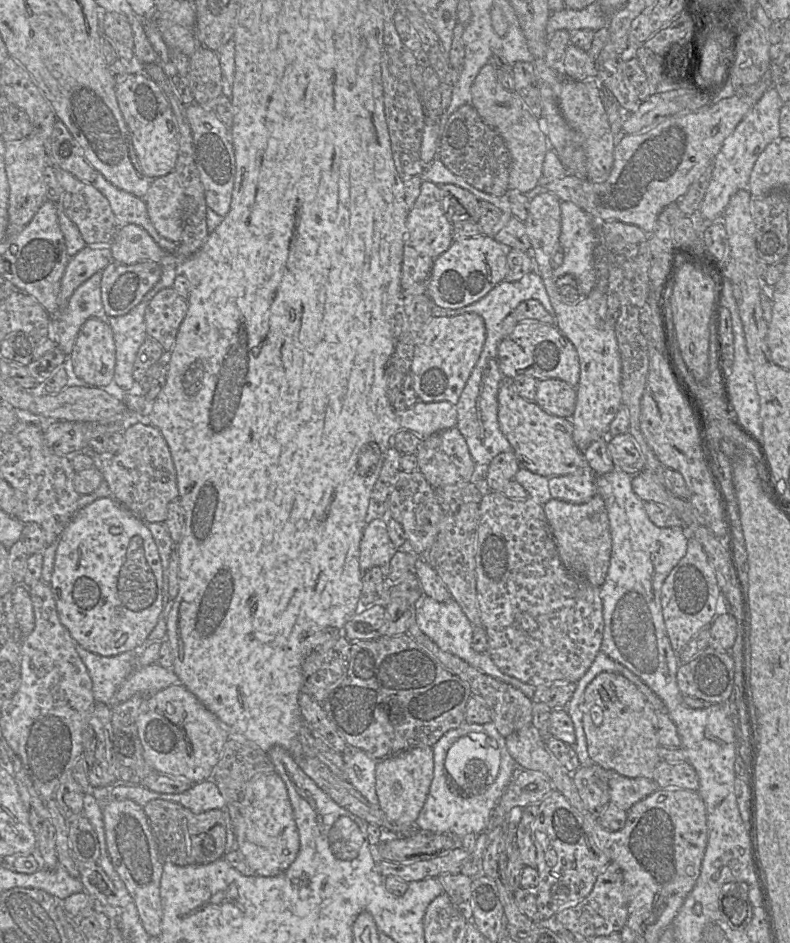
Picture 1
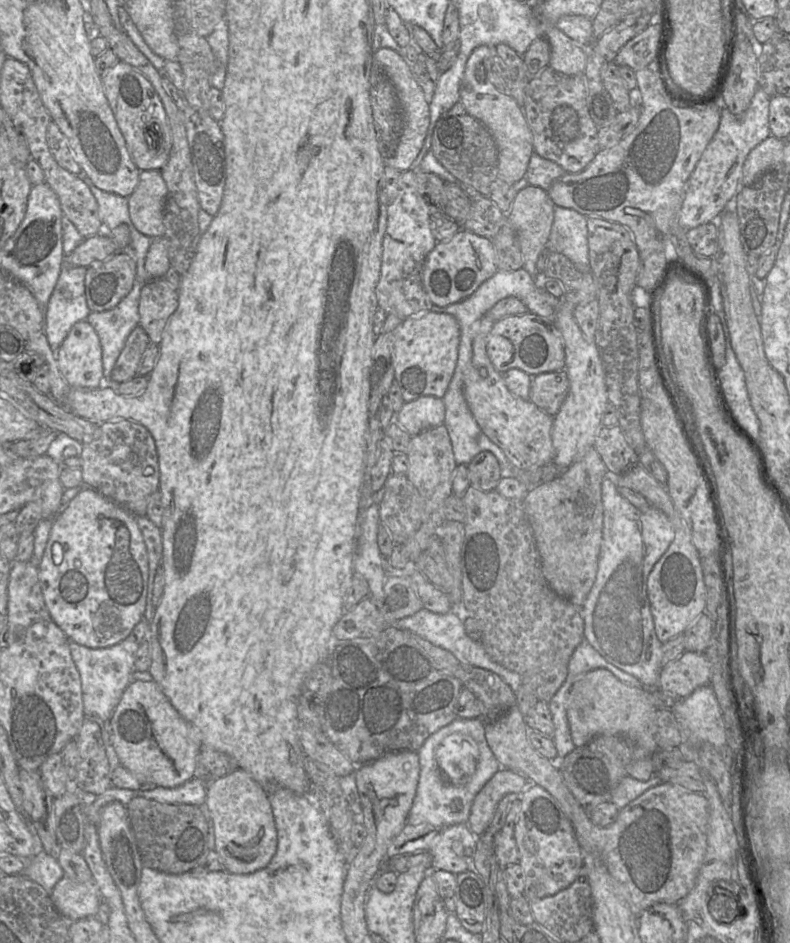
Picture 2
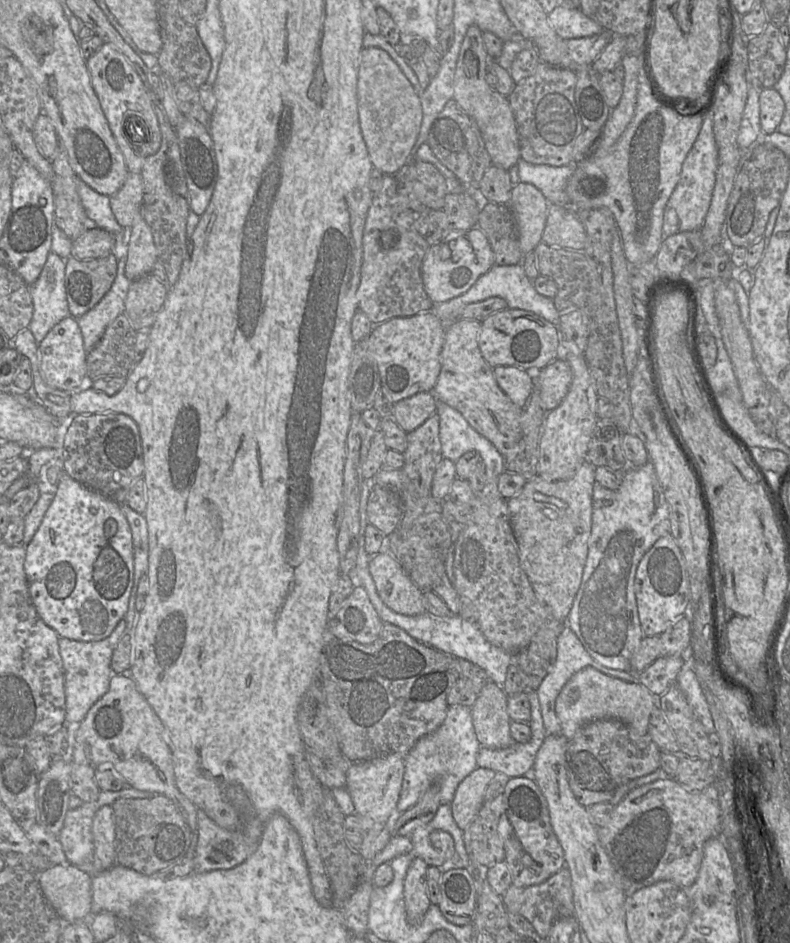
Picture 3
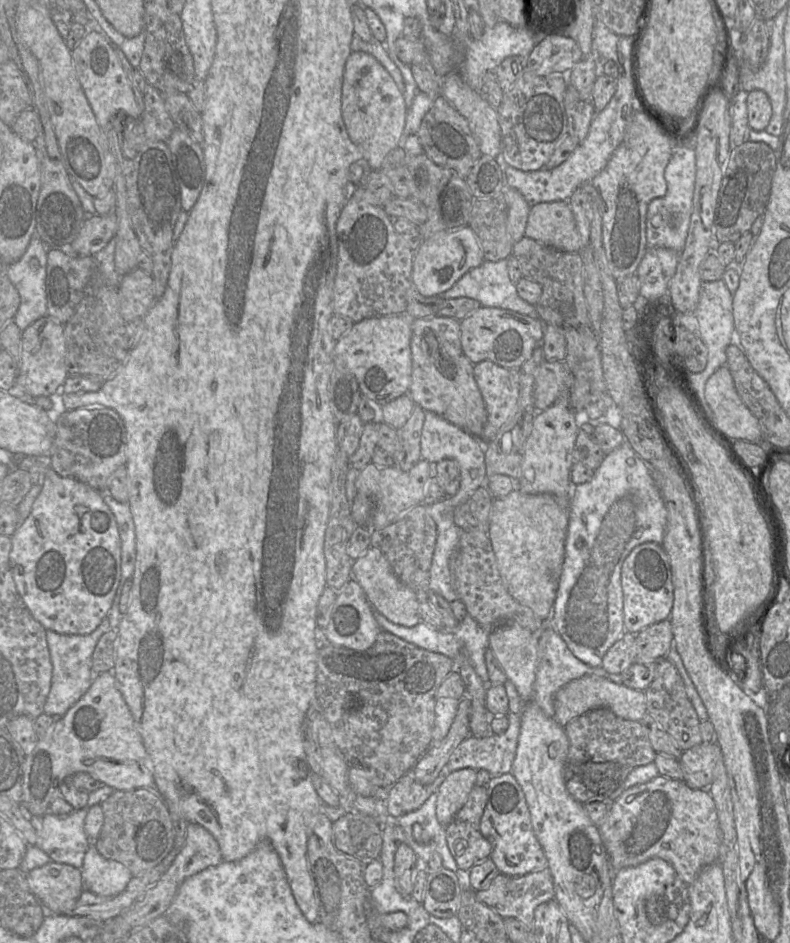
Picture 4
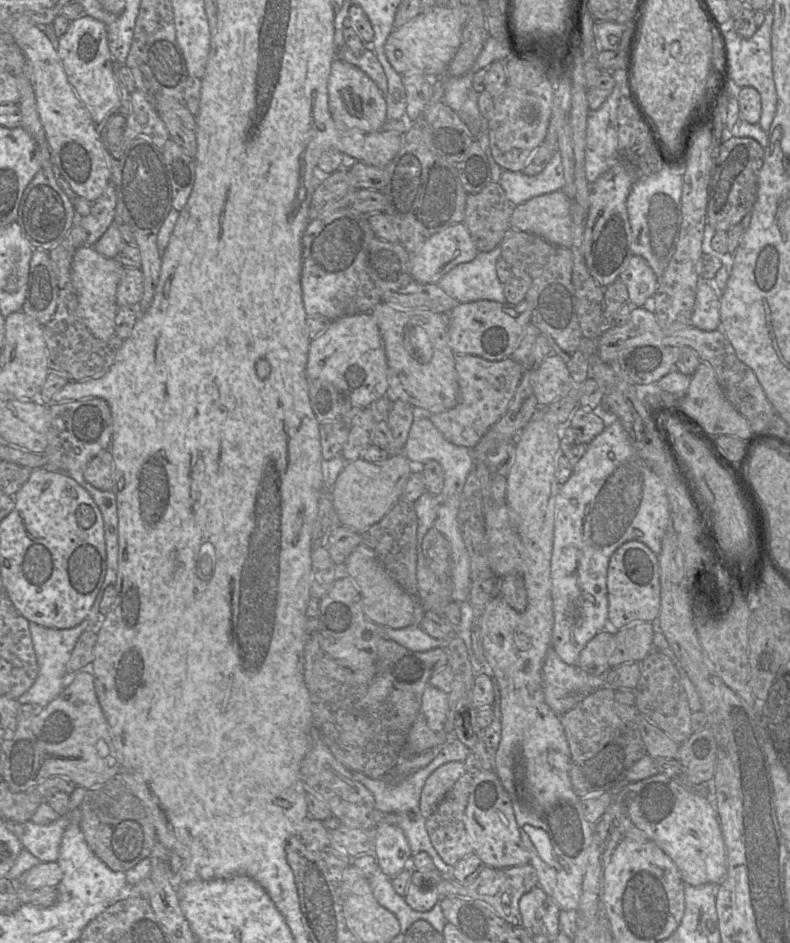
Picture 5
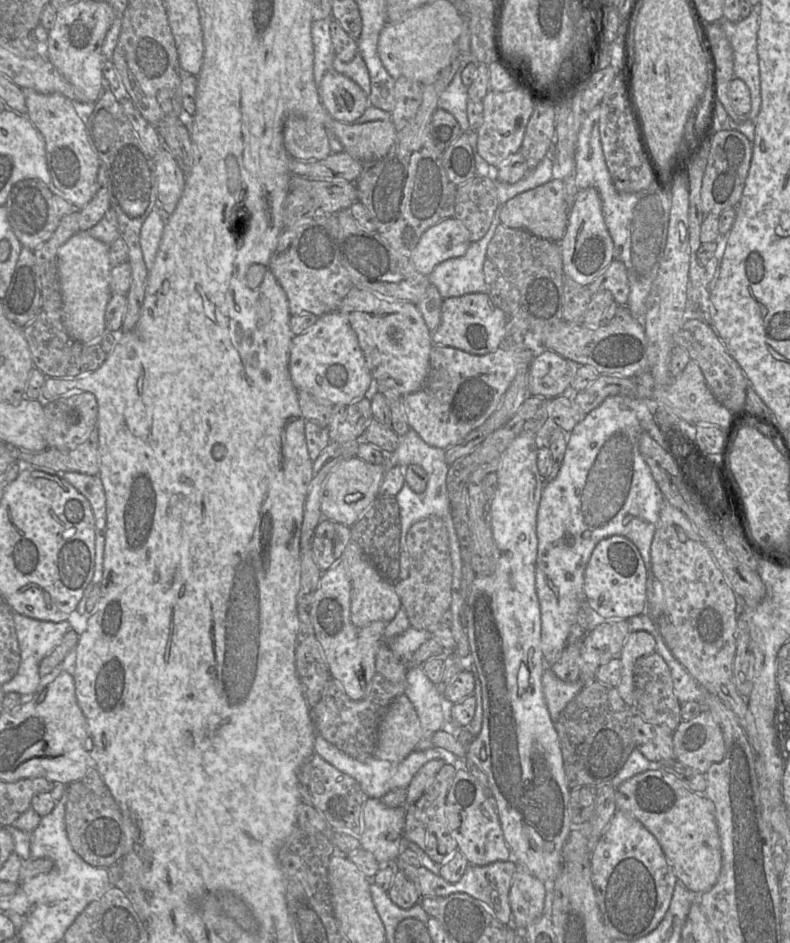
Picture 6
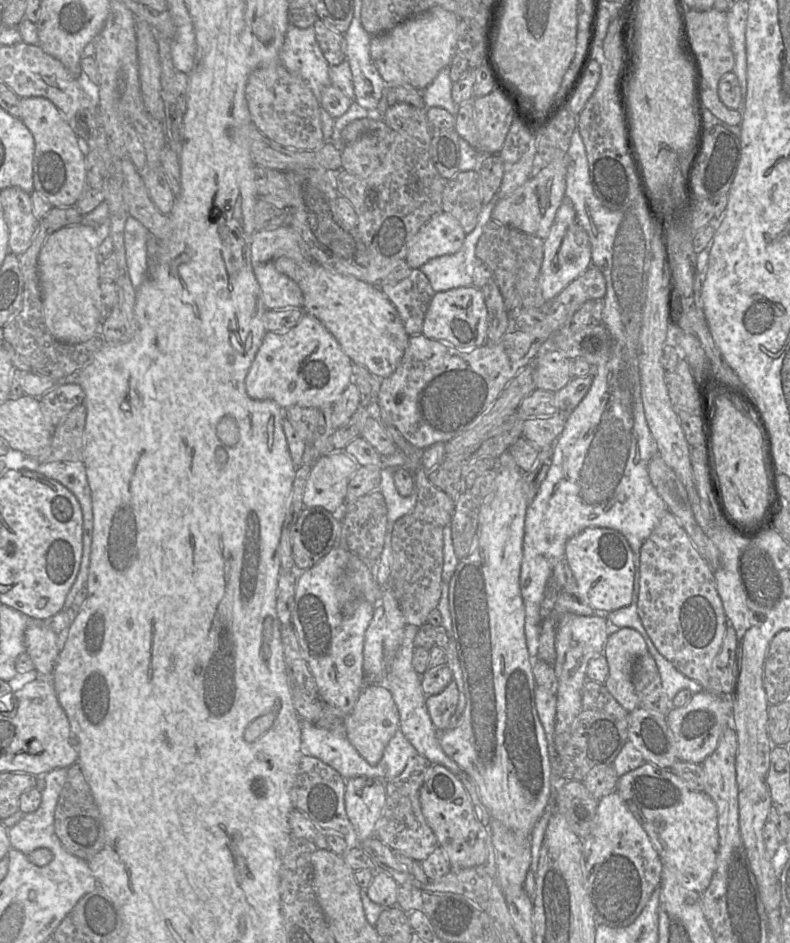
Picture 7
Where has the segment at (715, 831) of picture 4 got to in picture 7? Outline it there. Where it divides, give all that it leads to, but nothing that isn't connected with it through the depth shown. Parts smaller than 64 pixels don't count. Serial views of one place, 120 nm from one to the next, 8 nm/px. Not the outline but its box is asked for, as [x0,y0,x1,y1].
[616,763,719,894]

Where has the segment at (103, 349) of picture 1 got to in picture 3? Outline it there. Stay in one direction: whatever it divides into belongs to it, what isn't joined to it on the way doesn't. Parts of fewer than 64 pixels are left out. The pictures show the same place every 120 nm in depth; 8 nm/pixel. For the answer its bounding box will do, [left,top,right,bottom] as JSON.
[38,316,87,392]

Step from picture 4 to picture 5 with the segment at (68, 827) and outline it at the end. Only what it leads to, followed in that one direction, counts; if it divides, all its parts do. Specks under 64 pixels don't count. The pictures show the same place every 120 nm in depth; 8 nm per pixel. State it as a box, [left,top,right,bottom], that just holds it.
[20,811,69,862]

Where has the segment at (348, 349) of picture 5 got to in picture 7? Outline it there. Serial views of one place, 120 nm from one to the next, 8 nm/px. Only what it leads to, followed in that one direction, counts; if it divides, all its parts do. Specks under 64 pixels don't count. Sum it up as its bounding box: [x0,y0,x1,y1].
[245,313,352,409]

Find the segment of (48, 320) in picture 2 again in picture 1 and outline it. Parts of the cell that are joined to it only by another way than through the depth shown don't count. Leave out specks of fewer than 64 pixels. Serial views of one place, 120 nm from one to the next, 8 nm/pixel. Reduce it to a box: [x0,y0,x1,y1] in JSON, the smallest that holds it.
[54,273,106,355]

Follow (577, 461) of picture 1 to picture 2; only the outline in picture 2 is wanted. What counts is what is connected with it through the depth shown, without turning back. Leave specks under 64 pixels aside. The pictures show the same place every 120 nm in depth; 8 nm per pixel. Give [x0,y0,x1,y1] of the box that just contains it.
[463,316,554,470]

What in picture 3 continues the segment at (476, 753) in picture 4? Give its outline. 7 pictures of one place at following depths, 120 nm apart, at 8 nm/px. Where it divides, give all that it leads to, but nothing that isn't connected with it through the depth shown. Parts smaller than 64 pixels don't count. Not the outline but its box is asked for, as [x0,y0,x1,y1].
[477,690,547,778]

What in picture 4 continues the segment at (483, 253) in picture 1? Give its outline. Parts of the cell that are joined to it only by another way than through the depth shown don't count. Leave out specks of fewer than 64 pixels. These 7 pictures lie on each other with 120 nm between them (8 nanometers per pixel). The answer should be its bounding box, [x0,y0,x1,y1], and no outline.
[412,224,484,296]

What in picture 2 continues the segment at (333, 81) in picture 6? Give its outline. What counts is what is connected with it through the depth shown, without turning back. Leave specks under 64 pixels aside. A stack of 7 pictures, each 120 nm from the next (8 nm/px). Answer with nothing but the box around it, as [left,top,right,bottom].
[373,48,430,172]

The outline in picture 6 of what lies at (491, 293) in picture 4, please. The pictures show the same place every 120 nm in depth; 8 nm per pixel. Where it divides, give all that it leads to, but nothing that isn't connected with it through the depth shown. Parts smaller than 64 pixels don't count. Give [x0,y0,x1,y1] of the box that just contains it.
[428,207,500,298]

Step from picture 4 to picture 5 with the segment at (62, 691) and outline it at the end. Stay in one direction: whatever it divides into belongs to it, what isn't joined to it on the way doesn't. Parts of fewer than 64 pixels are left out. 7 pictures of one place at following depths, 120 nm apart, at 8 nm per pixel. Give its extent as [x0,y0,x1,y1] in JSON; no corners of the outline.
[18,620,92,707]

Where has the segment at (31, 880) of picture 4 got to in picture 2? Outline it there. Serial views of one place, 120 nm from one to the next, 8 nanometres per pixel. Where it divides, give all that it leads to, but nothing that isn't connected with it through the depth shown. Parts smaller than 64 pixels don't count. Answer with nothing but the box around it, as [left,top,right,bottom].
[50,876,99,922]

